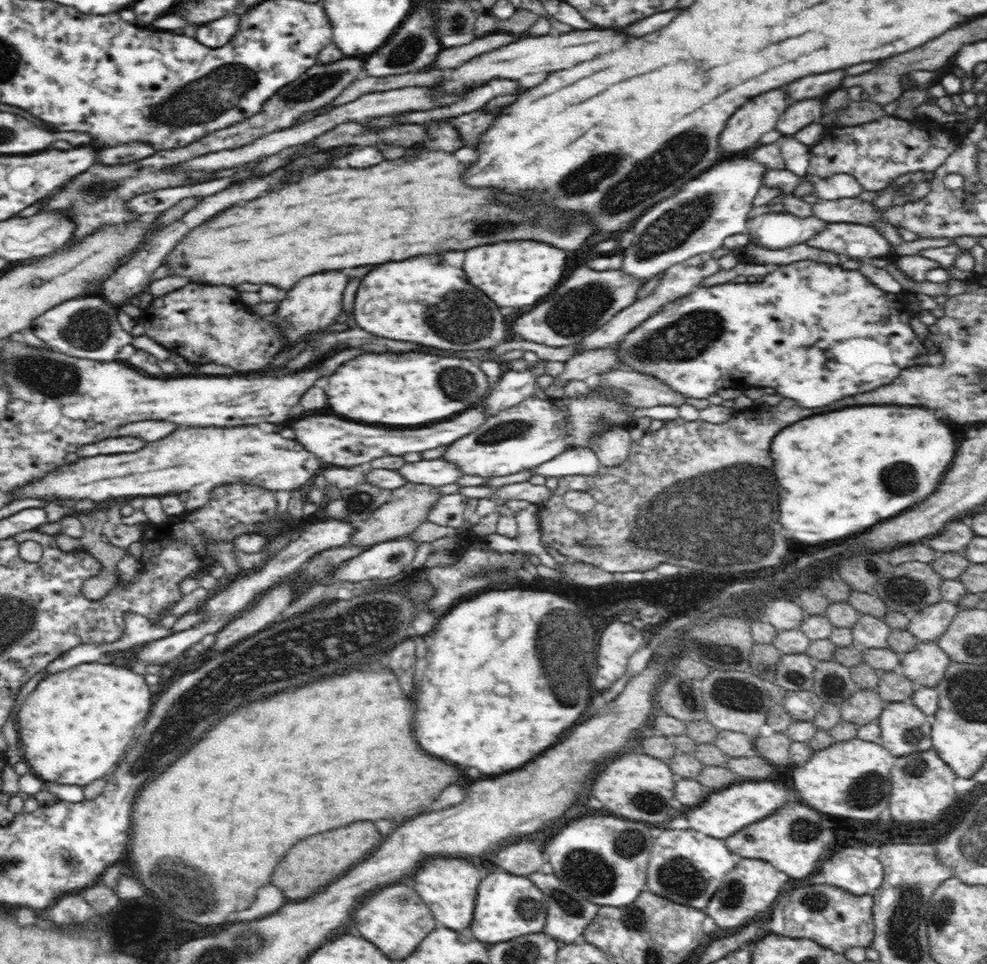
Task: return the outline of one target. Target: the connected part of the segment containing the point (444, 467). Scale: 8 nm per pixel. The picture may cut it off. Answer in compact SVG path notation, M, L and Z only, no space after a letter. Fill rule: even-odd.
M422 459L416 462L405 463L404 466L392 471L396 471L408 483L427 484L432 487L452 484L452 482L456 482L456 478L462 476L456 465L448 461L442 461L442 459Z

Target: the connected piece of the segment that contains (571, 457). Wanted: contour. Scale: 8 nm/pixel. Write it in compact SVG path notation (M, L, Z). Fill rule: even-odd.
M568 448L560 452L558 456L554 456L552 460L542 462L534 468L528 468L532 474L557 478L570 475L592 476L600 470L605 470L605 468L599 462L596 453L589 448Z

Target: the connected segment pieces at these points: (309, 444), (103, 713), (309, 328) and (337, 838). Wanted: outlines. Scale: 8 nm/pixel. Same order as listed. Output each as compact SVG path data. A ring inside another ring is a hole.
M485 401L472 406L460 416L448 420L448 422L438 422L428 428L418 428L418 430L384 430L384 428L374 428L374 426L364 426L348 420L340 420L334 416L314 416L314 418L304 418L292 424L296 432L296 440L304 444L306 450L314 452L322 462L334 464L334 467L348 468L351 466L364 465L364 462L371 462L380 456L402 456L408 452L424 452L439 446L448 446L460 437L474 432L481 424L488 420Z
M90 662L50 674L24 698L17 714L24 758L41 779L54 780L56 784L92 784L92 780L100 780L124 760L124 752L128 752L132 740L140 736L140 726L144 724L150 706L152 694L144 678L120 666Z
M318 272L316 276L306 276L304 280L300 280L300 284L296 284L278 305L278 324L284 328L286 342L296 344L304 340L306 334L328 328L334 322L334 318L342 312L342 296L346 284L348 276L342 272Z
M372 822L348 824L344 828L322 832L320 836L310 836L308 840L300 840L300 844L296 844L296 848L290 848L288 856L284 856L280 864L276 864L276 872L272 874L272 884L282 890L288 890L286 896L290 896L294 888L294 894L300 894L300 896L292 896L292 898L308 898L306 894L312 894L312 890L318 892L320 886L326 886L334 878L338 878L346 868L362 860L368 854L368 850L377 848L380 840L382 840L382 834L376 830Z

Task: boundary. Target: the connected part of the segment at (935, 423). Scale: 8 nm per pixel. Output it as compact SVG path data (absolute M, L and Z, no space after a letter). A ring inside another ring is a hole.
M856 406L856 408L846 408L840 412L828 412L828 414L820 414L820 416L812 416L806 420L800 420L784 430L780 430L780 434L776 434L776 438L771 442L771 457L773 458L774 474L778 478L780 484L780 524L786 530L788 538L800 540L804 544L818 544L824 540L838 540L838 538L846 538L852 536L856 532L862 532L862 528L870 528L882 520L894 518L898 516L896 512L902 512L910 506L914 506L916 502L928 499L943 480L945 472L952 464L956 456L956 442L954 436L950 432L950 428L946 424L942 424L930 410L926 408L902 408L902 406Z

